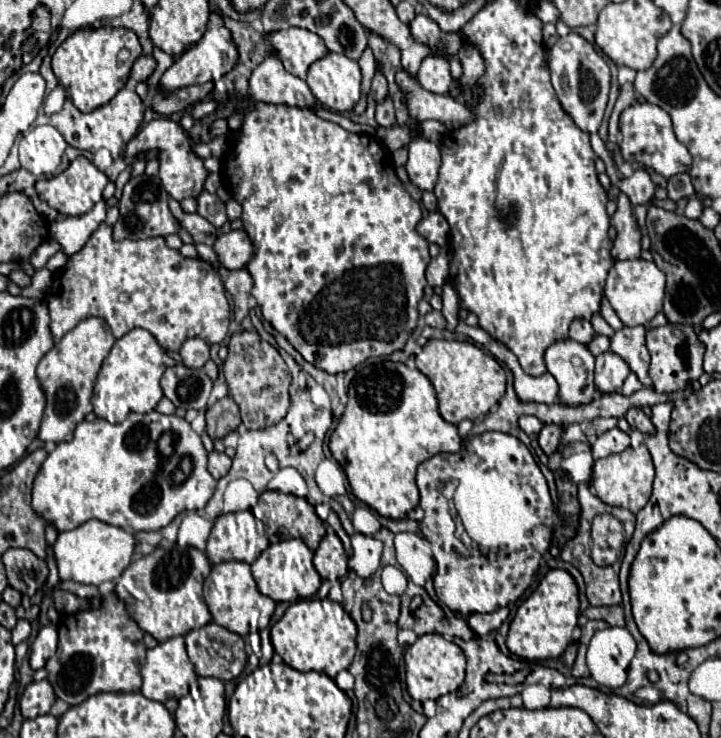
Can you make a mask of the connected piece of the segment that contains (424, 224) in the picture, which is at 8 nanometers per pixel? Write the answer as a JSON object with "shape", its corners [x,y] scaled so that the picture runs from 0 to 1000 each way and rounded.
{"shape":[[[610,287],[591,290],[580,304],[580,317],[607,333],[621,331],[621,301]]]}

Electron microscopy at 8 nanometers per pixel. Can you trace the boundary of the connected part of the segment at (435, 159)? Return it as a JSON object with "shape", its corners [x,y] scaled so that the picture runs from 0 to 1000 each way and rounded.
{"shape":[[[574,187],[566,198],[563,233],[583,257],[602,257],[610,230],[610,195],[594,187]]]}

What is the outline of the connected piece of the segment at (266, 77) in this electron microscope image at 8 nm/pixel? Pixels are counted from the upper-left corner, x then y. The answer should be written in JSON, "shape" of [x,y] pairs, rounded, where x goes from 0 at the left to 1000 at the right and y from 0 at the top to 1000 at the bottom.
{"shape":[[[374,73],[347,103],[347,130],[369,141],[397,141],[433,149],[442,146],[427,114],[394,95],[388,81]]]}

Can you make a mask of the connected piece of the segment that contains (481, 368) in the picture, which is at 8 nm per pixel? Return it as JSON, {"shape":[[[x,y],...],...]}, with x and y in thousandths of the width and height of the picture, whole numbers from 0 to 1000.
{"shape":[[[594,461],[585,477],[577,482],[577,499],[599,518],[607,539],[610,564],[624,575],[635,575],[646,566],[671,566],[677,556],[699,537],[702,507],[696,496],[688,485],[677,482],[671,474],[652,463]]]}

